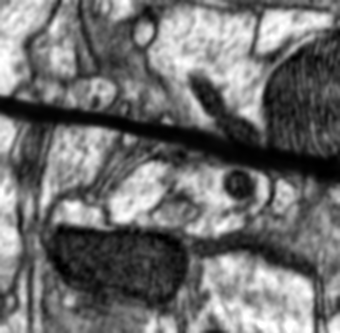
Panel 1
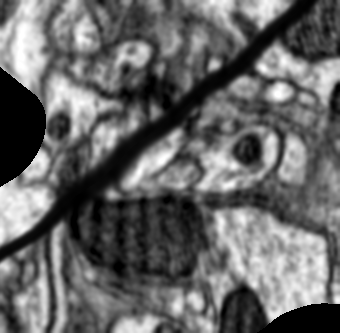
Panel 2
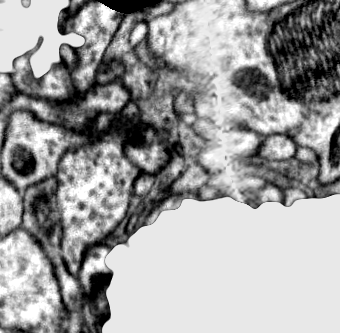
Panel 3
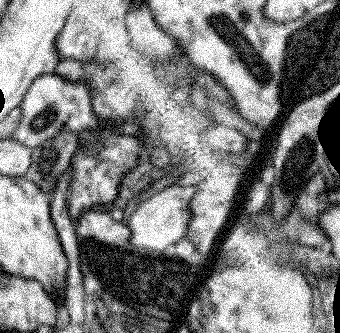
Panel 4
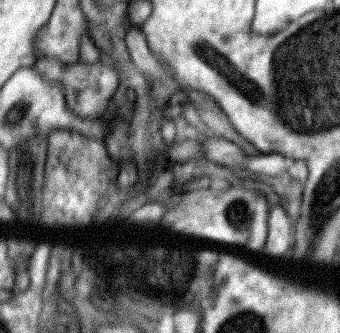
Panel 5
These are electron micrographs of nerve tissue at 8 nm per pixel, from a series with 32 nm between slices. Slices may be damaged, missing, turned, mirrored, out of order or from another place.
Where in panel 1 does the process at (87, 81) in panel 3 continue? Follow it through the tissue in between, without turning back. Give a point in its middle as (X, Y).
(114, 1)

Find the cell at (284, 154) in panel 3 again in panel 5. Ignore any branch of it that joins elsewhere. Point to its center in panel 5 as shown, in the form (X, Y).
(273, 165)

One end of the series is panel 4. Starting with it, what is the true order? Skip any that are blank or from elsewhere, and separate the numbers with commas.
4, 5, 1, 2, 3

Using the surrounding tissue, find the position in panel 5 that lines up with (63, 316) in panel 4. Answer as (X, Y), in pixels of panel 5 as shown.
(21, 277)

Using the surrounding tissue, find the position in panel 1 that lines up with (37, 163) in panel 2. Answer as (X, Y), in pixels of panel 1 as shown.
(3, 138)

